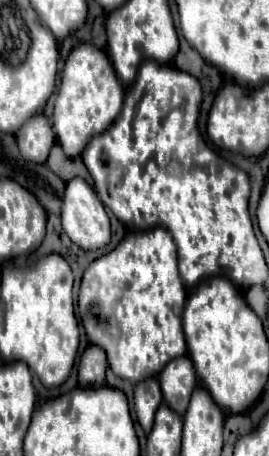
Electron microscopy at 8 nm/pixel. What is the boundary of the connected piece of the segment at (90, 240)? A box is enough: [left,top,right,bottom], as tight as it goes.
[62,178,110,250]

